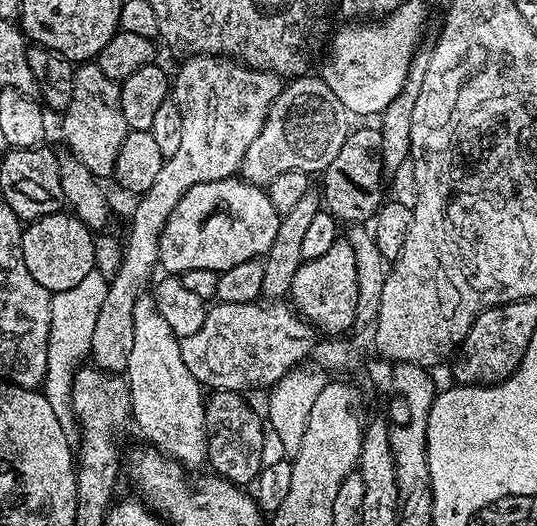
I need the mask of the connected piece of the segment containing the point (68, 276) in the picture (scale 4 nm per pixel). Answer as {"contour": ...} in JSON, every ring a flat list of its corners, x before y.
{"contour":[[73,212,44,215,23,228,24,264,28,266,32,279,36,279,36,283,52,295,68,291,68,287,76,287,76,283,81,283,88,274,95,272,94,239,90,226,75,217]]}

